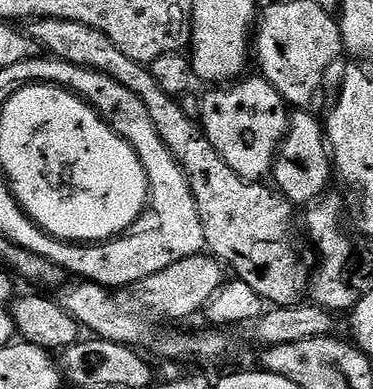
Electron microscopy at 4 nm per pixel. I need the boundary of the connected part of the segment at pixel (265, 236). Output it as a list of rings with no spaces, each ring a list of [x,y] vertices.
[[[32,18],[26,23],[25,33],[37,40],[40,49],[52,59],[71,62],[74,66],[109,76],[109,80],[117,80],[117,84],[129,88],[129,92],[145,104],[165,148],[169,148],[191,185],[203,225],[206,249],[224,267],[231,269],[232,266],[238,281],[249,284],[249,288],[253,288],[253,292],[257,292],[257,296],[272,307],[298,306],[306,299],[303,298],[306,294],[308,297],[313,282],[313,266],[299,251],[295,234],[291,231],[295,226],[296,207],[270,185],[237,176],[237,172],[225,164],[221,152],[209,144],[202,121],[189,116],[181,108],[180,99],[157,84],[150,65],[125,56],[125,52],[121,52],[121,48],[117,48],[105,32],[77,20]]]

